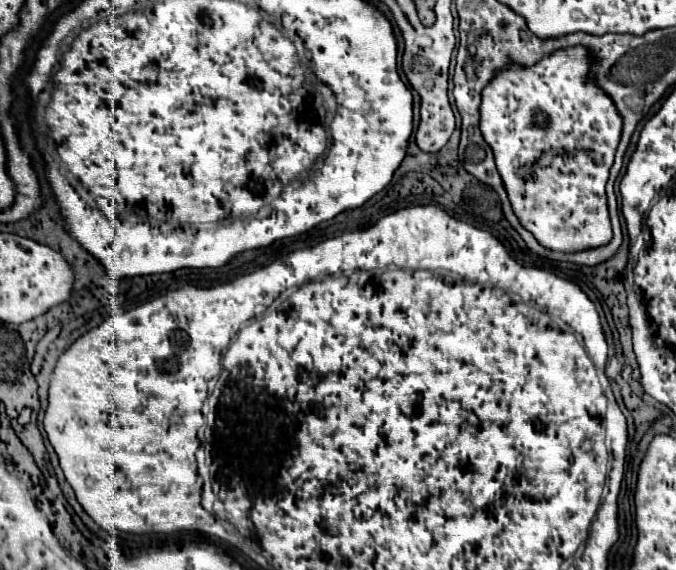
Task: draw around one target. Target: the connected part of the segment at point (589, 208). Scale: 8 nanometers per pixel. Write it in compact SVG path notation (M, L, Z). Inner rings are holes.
M584 45L558 49L530 67L506 65L494 73L490 85L482 91L480 131L494 151L512 211L542 247L560 253L598 249L612 239L604 187L622 135L622 117L610 95L588 77L592 63L590 49Z

